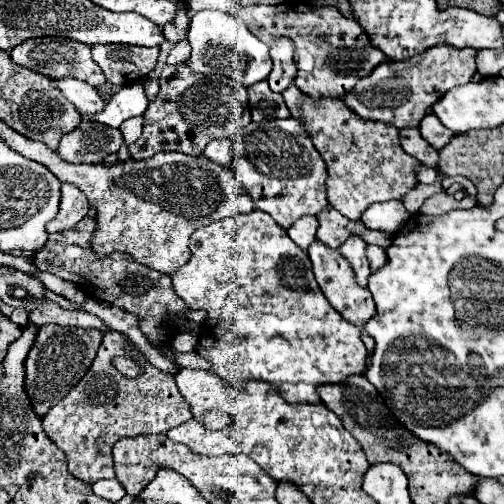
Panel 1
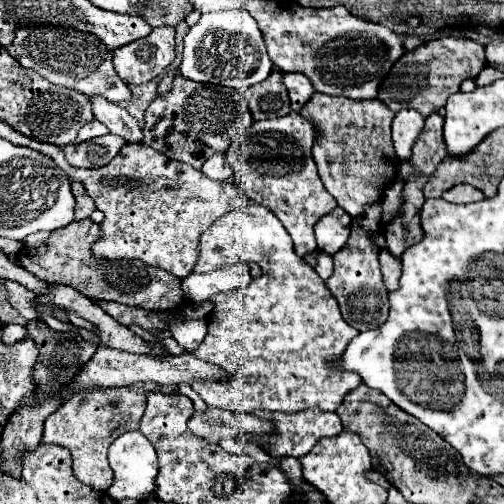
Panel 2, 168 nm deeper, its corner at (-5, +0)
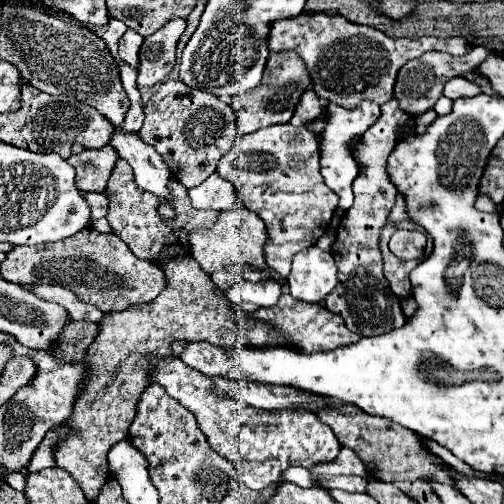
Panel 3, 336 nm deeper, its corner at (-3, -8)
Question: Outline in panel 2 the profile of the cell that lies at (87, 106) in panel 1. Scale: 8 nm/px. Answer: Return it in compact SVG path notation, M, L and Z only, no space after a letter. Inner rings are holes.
M90 96L88 100L92 104L94 118L106 124L112 134L122 136L126 142L142 142L142 130L138 128L136 118L130 116L124 108L102 96Z

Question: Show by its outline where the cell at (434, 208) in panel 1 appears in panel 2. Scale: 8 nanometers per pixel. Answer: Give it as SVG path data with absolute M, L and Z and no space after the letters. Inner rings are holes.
M458 184L458 186L450 188L450 190L446 190L446 192L442 194L442 198L444 198L446 202L452 202L452 204L468 204L468 202L478 202L478 200L482 200L484 194L482 194L478 188L470 186L470 184Z

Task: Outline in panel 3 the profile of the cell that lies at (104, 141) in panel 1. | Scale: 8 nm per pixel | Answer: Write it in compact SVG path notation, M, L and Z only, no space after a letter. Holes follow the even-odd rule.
M104 146L102 150L82 150L80 154L74 154L68 158L68 164L76 168L76 182L80 190L104 192L116 160L118 154L114 152L114 148Z

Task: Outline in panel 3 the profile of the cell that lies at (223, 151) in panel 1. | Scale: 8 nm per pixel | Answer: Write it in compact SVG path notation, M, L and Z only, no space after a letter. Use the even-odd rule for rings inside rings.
M216 172L206 178L200 186L188 190L190 202L196 210L228 210L232 208L236 194L228 180L220 178Z

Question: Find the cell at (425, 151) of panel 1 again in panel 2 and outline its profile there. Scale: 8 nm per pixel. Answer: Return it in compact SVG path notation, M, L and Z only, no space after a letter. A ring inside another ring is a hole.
M402 110L396 114L392 124L392 140L400 160L410 160L410 148L422 132L424 118L414 110Z

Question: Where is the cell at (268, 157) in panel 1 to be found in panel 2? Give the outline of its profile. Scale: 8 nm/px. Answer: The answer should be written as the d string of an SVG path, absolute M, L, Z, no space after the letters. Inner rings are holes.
M290 112L276 120L254 122L248 130L236 134L226 150L226 160L234 172L236 186L248 200L262 204L276 214L292 236L298 256L308 256L316 250L312 226L322 214L336 208L336 200L328 194L318 176L318 166L312 158L312 144L312 124L298 112Z

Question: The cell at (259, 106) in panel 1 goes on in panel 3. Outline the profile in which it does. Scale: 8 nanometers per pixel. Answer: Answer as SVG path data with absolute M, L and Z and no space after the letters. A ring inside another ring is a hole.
M280 52L280 54L270 54L268 64L264 68L264 80L260 80L260 88L254 88L252 92L244 92L244 96L234 96L230 106L236 116L236 126L240 134L252 134L264 126L274 126L274 124L286 124L294 108L304 94L312 86L312 80L308 76L308 70L304 68L304 60L296 56L296 52Z

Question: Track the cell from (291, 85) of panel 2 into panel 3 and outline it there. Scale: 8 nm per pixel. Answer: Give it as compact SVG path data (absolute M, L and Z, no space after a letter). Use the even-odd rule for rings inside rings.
M310 88L300 98L300 102L296 106L296 112L294 112L292 120L290 120L290 124L294 124L294 126L306 126L308 122L316 120L318 116L322 116L322 104L320 104L316 92Z

